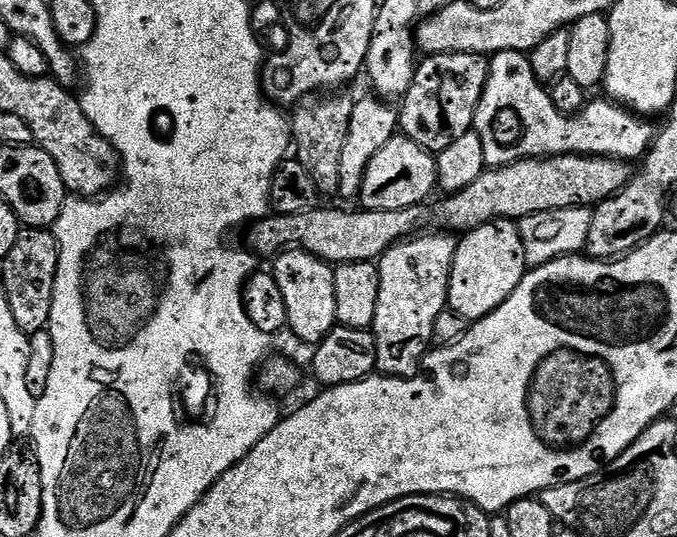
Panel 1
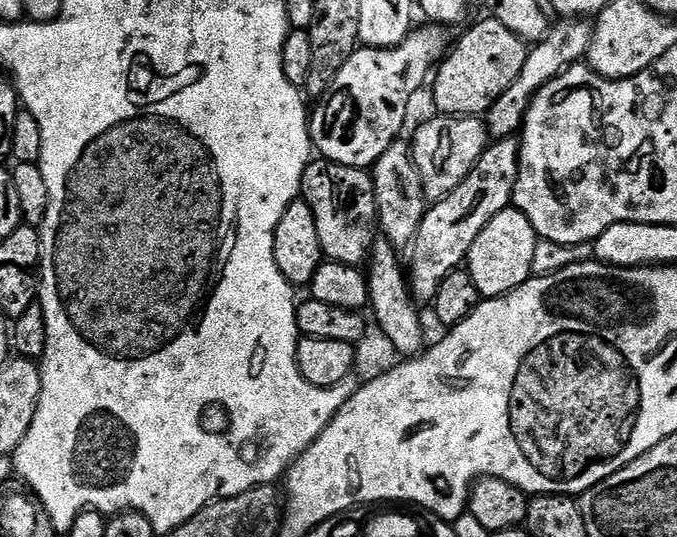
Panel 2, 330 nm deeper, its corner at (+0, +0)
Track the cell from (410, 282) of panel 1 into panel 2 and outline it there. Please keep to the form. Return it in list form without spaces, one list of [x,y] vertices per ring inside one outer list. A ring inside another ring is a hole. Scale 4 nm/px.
[[[519,139],[489,143],[468,177],[449,196],[435,201],[425,211],[418,234],[410,245],[410,291],[417,301],[430,302],[435,298],[438,286],[442,286],[442,278],[467,261],[470,246],[474,246],[474,238],[482,234],[490,218],[512,204],[519,165]]]

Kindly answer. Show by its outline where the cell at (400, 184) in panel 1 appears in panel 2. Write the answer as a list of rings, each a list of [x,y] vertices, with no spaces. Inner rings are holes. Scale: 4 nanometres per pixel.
[[[436,114],[433,117],[433,120],[426,121],[413,134],[412,140],[410,139],[410,147],[412,150],[412,161],[416,167],[416,175],[419,176],[420,182],[424,187],[425,197],[429,201],[435,202],[449,196],[468,177],[470,170],[474,170],[474,166],[482,158],[484,149],[490,143],[490,137],[483,119],[474,116],[446,116],[443,114]]]

